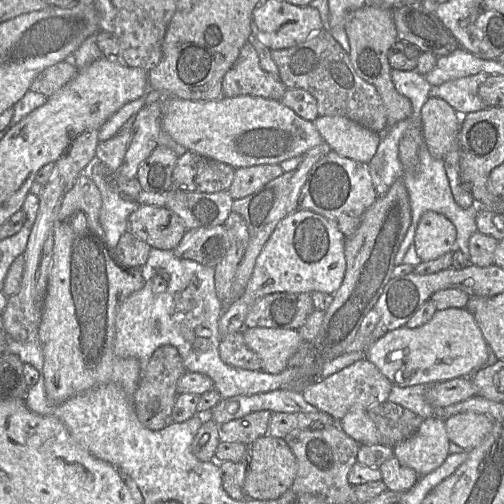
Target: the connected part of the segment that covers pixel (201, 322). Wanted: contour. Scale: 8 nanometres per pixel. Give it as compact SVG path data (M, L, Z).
M151 248L146 269L148 272L167 273L169 276L167 291L155 295L153 300L152 318L156 319L157 327L170 331L175 330L178 323L172 320L172 314L183 312L184 324L188 323L191 325L190 329L195 331L194 348L191 349L189 357L183 360L183 364L189 372L201 373L210 377L214 383L214 389L219 392L221 398L238 395L251 396L296 385L295 382L299 378L299 367L287 367L281 373L271 374L264 371L236 368L221 360L219 320L224 312L224 305L216 294L215 268L204 266L193 260L179 258L171 250Z

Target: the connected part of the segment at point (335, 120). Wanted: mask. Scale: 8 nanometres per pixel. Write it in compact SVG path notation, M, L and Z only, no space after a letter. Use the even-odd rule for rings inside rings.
M318 116L313 122L332 151L361 163L370 163L381 140L381 133L343 116Z

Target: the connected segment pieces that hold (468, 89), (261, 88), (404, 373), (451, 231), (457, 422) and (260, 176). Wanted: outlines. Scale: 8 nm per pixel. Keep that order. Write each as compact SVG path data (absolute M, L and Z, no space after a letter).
M479 72L476 74L448 80L438 86L432 86L430 97L442 98L449 103L460 115L479 111L485 108L478 89L488 78L489 74Z
M248 40L233 66L225 74L222 89L227 97L250 95L281 101L287 87L280 77L275 77L261 68L258 54Z
M449 308L437 310L422 326L410 329L404 325L387 332L369 346L366 359L394 386L432 385L454 378L471 377L486 366L488 344L472 313L465 308Z
M426 211L416 228L411 246L421 262L434 260L455 249L456 229L444 215Z
M472 411L451 415L444 423L448 440L465 451L480 444L495 425L490 417Z
M263 164L235 170L233 182L228 189L233 200L245 198L271 180L282 175L279 164Z

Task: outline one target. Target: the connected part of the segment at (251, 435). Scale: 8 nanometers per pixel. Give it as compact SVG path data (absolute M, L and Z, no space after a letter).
M260 410L219 425L220 441L250 446L259 437L267 435L271 415L268 410Z

